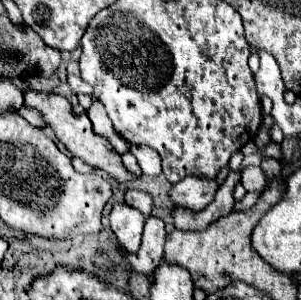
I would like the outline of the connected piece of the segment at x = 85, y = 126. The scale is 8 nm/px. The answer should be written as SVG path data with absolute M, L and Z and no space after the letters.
M26 91L26 93L24 93L24 107L40 111L44 123L54 131L54 135L66 145L66 149L68 149L74 157L80 157L84 163L106 171L110 177L114 177L114 179L120 181L120 183L134 179L134 175L130 175L130 173L126 171L126 167L122 165L122 159L120 159L120 155L114 151L114 147L110 145L110 141L108 141L106 137L94 133L88 115L86 115L86 113L76 115L76 113L72 111L72 105L70 105L70 101L68 101L66 97L56 95L56 93Z

